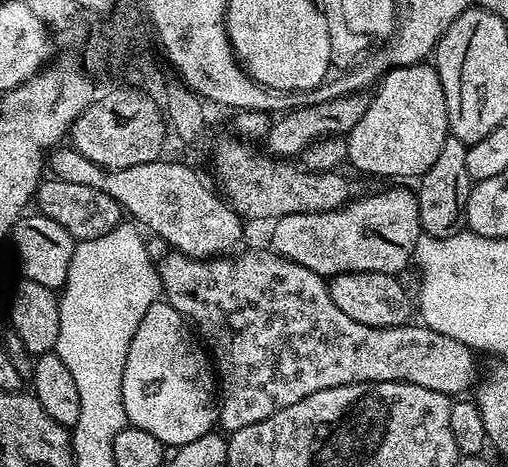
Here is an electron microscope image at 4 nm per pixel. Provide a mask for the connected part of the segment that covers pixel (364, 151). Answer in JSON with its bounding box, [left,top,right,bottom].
[348,64,449,178]

